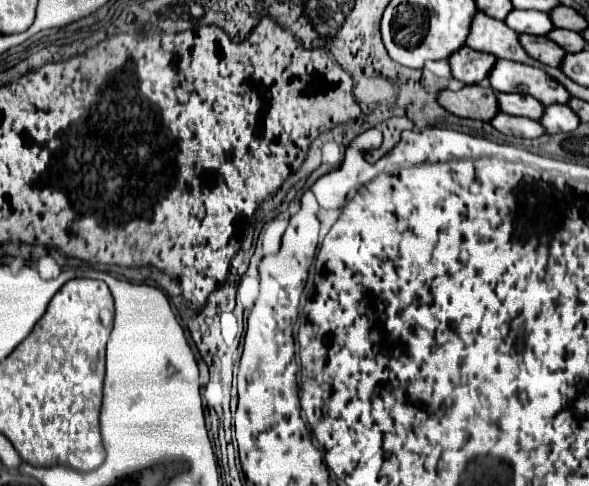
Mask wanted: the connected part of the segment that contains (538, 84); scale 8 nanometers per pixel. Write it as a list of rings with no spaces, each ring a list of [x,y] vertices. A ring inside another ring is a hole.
[[[499,59],[489,75],[489,83],[499,93],[525,93],[545,105],[569,103],[571,99],[571,93],[543,69],[517,61]]]

